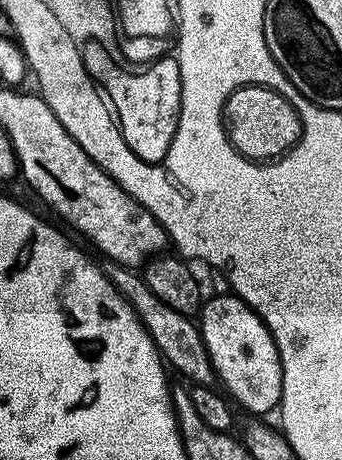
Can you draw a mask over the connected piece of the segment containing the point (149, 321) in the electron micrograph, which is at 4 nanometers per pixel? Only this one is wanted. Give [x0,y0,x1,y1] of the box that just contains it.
[107,263,215,385]

